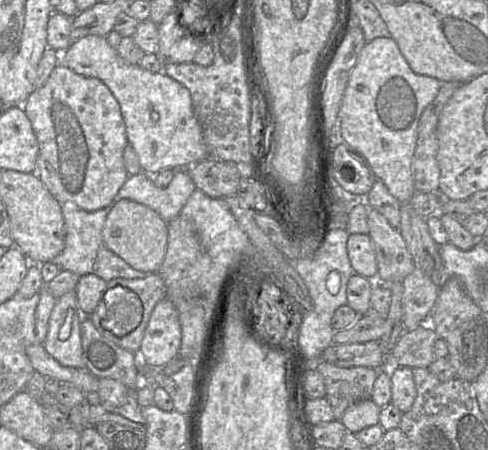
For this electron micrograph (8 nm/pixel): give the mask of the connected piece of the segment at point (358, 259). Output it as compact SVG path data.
M350 234L347 251L355 273L375 280L378 274L376 254L369 234Z

